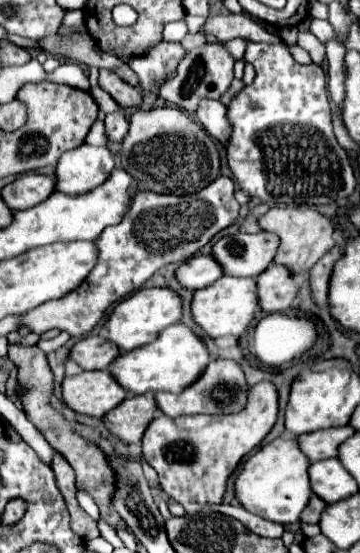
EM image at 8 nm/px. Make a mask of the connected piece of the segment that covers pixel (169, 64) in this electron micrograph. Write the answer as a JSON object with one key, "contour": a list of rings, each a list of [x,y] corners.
{"contour":[[[162,41],[154,49],[148,51],[146,57],[134,59],[130,63],[130,69],[138,75],[140,89],[144,95],[152,95],[152,87],[162,87],[166,83],[168,75],[178,69],[178,63],[186,49],[180,43],[168,43]]]}

